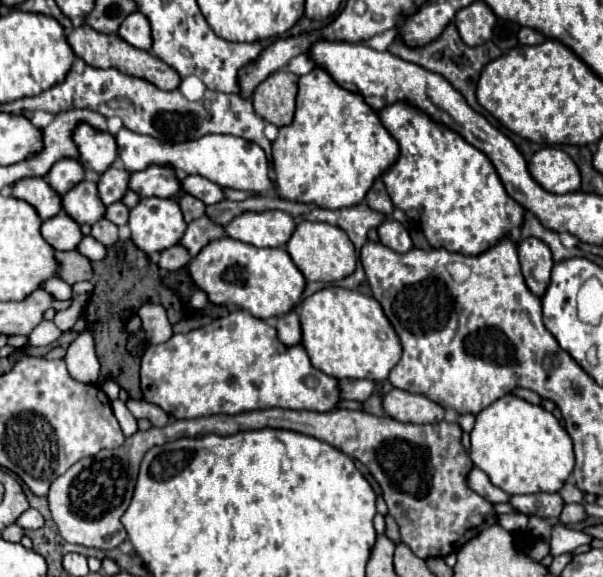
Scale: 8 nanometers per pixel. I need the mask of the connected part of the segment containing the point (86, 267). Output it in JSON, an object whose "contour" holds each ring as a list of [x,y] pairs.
{"contour":[[[73,250],[73,252],[57,252],[57,258],[59,258],[59,264],[61,264],[59,278],[65,280],[67,284],[91,280],[93,268],[91,268],[91,260],[87,256]]]}

